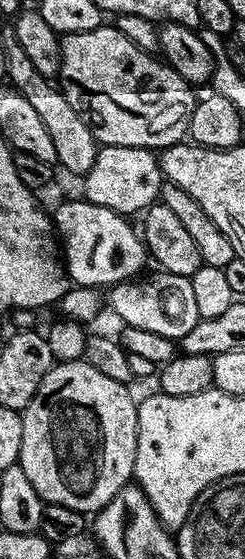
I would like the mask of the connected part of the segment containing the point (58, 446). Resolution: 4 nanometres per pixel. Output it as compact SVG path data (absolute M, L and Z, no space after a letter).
M85 359L61 361L53 364L46 379L42 379L42 387L38 387L34 399L30 399L30 403L22 411L24 419L22 423L22 451L18 462L22 471L26 471L26 479L30 479L30 483L34 483L34 491L38 491L38 495L44 502L50 505L70 507L85 515L95 515L102 507L106 507L106 503L110 503L110 499L114 499L114 495L118 495L118 491L122 491L124 485L133 480L136 471L136 452L138 451L138 411L136 410L138 401L137 398L132 398L130 390L132 389L127 384L115 382L109 376L102 375L98 368L92 366Z

